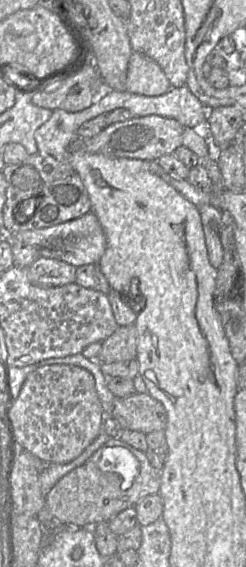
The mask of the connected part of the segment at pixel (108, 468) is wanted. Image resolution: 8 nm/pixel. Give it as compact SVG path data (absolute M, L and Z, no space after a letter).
M110 438L84 464L63 476L51 488L45 496L45 506L65 525L84 526L109 522L146 496L158 494L160 473L151 466L145 452L118 438Z

